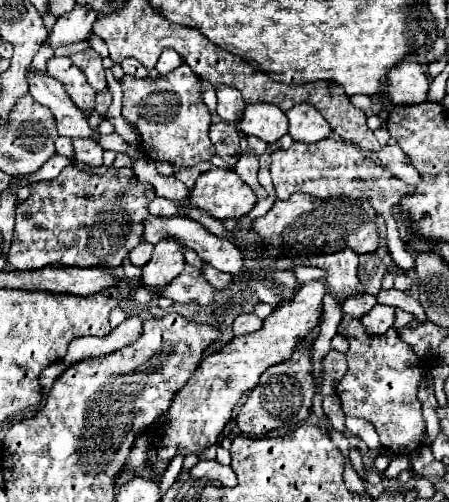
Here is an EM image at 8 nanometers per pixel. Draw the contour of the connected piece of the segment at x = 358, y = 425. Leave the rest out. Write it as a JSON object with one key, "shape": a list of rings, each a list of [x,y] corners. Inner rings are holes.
{"shape":[[[346,418],[344,426],[346,426],[352,434],[360,436],[360,438],[368,444],[368,448],[370,448],[368,454],[370,454],[372,458],[376,458],[376,456],[380,454],[382,444],[380,444],[378,434],[376,434],[376,430],[374,430],[374,426],[372,426],[370,422],[366,422],[366,420],[362,420],[362,418]]]}

